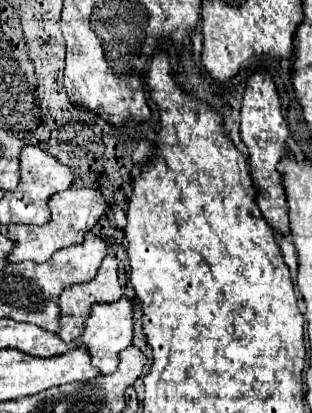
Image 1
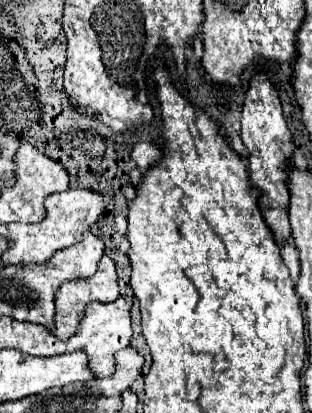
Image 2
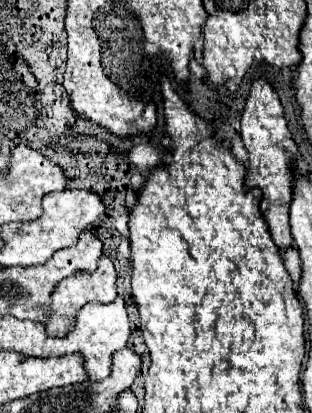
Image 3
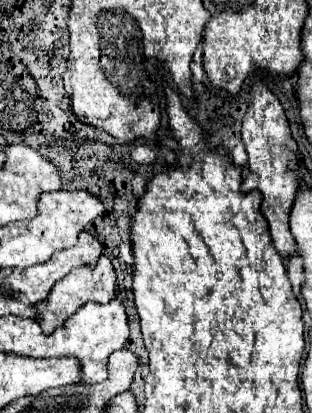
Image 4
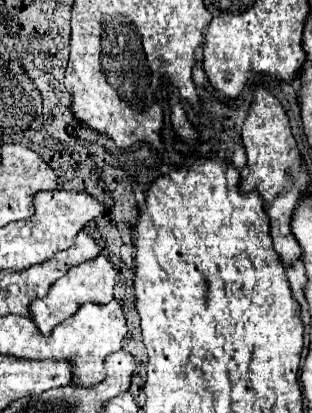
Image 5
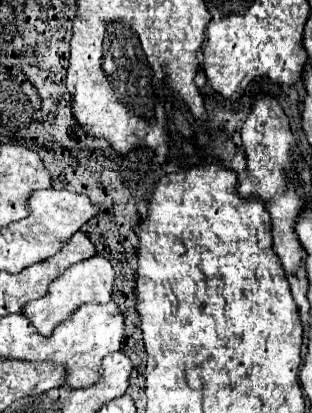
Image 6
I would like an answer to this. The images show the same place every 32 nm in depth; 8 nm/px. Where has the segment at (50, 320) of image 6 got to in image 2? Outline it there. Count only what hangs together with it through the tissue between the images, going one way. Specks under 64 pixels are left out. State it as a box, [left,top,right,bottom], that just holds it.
[54,256,120,340]

